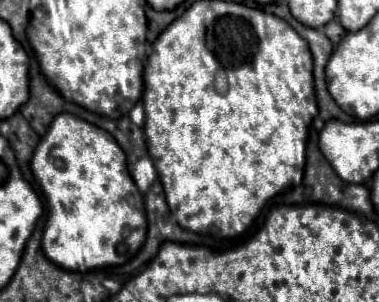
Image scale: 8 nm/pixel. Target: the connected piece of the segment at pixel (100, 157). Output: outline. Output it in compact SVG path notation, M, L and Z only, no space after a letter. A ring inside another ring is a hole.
M58 114L42 142L36 146L32 172L48 202L48 222L42 236L42 248L54 264L74 272L88 272L102 266L120 266L138 252L146 238L142 194L138 192L126 168L124 150L106 130L88 124L72 114Z

